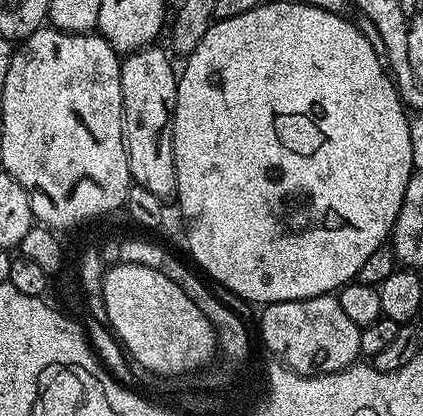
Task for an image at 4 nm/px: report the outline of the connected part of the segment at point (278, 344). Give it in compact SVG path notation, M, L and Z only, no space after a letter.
M323 294L306 300L270 302L263 307L263 310L264 315L260 318L260 338L264 341L265 348L276 357L273 359L277 363L289 366L296 374L301 374L307 378L333 374L339 370L345 370L361 357L361 327L356 326L354 320L348 319L346 312L342 312L339 297L332 294Z

